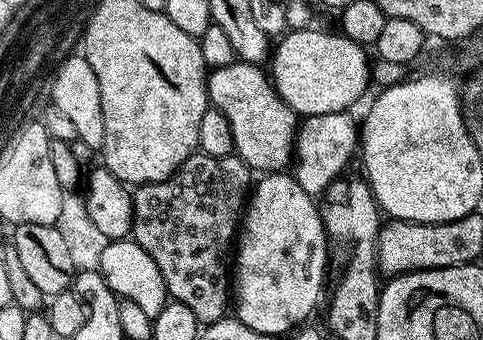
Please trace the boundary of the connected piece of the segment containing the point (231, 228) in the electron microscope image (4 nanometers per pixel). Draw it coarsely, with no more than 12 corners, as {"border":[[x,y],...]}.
{"border":[[195,152],[133,191],[132,240],[200,324],[227,317],[251,190]]}

